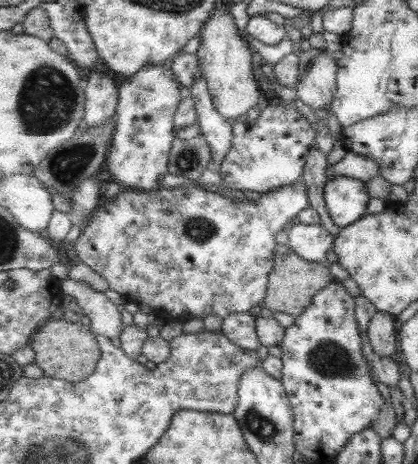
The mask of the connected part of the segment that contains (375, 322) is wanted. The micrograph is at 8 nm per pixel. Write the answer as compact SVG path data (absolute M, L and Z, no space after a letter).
M378 310L368 325L368 339L374 352L385 359L397 355L399 325L396 317L386 311Z

